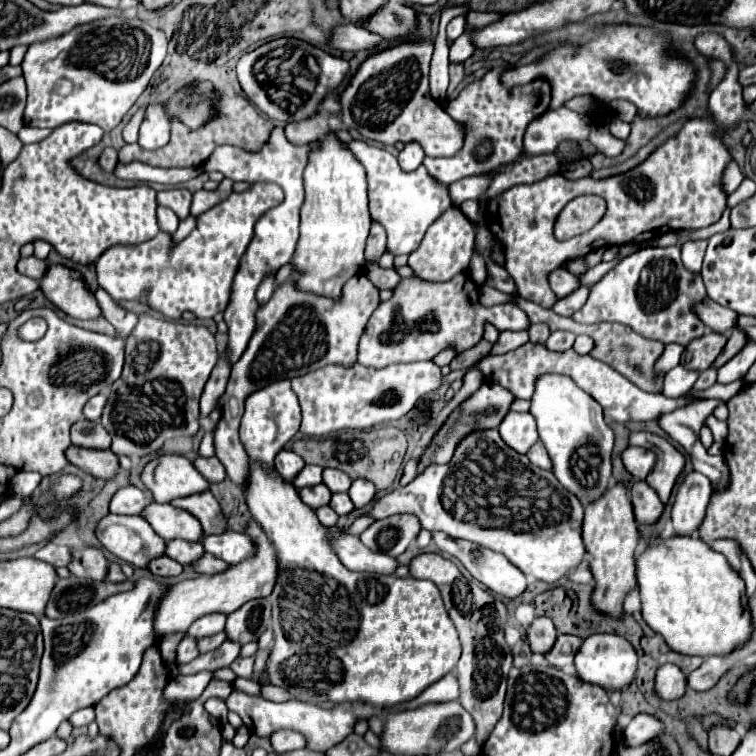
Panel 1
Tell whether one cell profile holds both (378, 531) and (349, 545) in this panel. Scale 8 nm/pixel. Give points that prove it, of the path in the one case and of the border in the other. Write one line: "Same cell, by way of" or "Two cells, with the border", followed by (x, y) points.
Two cells, with the border (359, 536), (361, 542), (373, 552), (380, 552), (399, 559)

